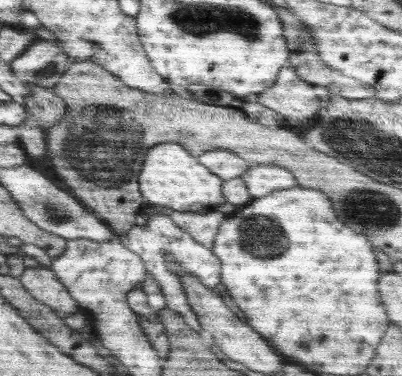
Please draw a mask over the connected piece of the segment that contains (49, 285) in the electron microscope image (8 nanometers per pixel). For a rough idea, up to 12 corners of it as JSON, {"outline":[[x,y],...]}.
{"outline":[[47,265],[26,267],[19,280],[63,319],[79,304]]}

